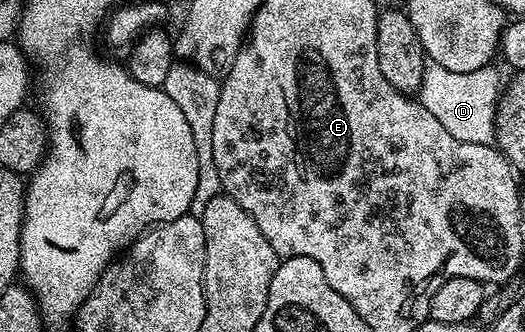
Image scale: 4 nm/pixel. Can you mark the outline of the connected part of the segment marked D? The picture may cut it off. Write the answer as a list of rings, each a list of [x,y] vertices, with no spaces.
[[[433,62],[427,63],[422,79],[422,87],[416,96],[428,114],[436,114],[440,126],[460,138],[460,142],[494,144],[494,119],[498,109],[498,98],[504,88],[504,80],[498,77],[494,66],[487,66],[471,72],[444,70],[444,66]]]

